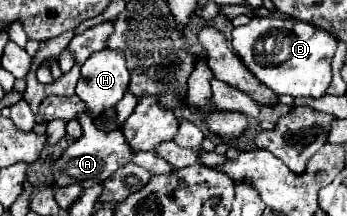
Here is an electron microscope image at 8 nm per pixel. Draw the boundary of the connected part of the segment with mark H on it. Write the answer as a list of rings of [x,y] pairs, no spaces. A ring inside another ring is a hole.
[[[102,49],[86,59],[76,85],[76,95],[84,101],[92,119],[112,109],[126,93],[130,73],[122,51]]]

